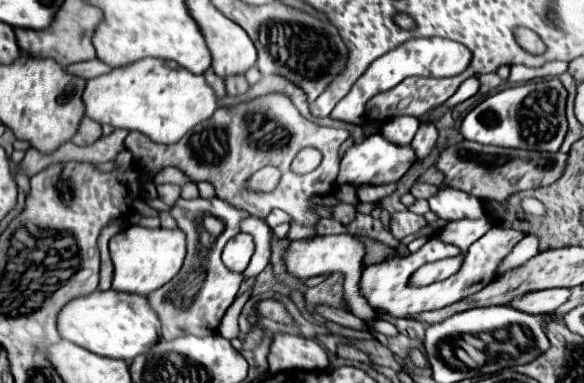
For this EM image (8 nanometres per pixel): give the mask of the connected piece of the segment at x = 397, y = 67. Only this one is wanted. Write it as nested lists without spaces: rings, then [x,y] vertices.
[[[415,38],[411,42],[405,42],[399,48],[395,48],[393,52],[387,52],[381,58],[377,58],[367,68],[367,72],[355,82],[351,92],[333,108],[331,118],[345,120],[351,124],[363,124],[365,104],[375,94],[391,90],[393,86],[397,86],[399,82],[403,82],[409,76],[455,76],[461,70],[465,70],[465,66],[469,62],[471,62],[471,52],[459,42],[451,42],[451,40],[443,40],[443,38]]]

